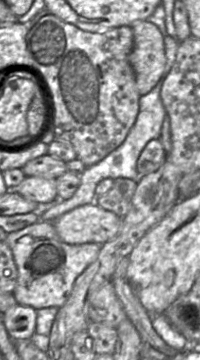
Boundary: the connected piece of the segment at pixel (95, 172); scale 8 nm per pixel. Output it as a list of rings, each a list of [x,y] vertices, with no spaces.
[[[166,34],[164,35],[164,46],[166,53],[166,64],[164,72],[156,86],[149,93],[140,97],[139,113],[137,115],[135,123],[131,127],[123,143],[120,146],[118,146],[115,150],[110,152],[101,161],[92,166],[87,167],[85,171],[81,174],[81,183],[77,188],[76,192],[74,193],[74,195],[67,200],[57,199],[54,205],[51,206],[41,215],[40,221],[54,221],[62,214],[70,210],[73,210],[76,207],[95,202],[97,198],[96,187],[98,183],[105,178],[112,179],[130,178],[138,182],[140,178],[140,175],[137,170],[137,160],[139,158],[139,155],[141,154],[145,145],[150,140],[159,139],[161,135],[163,120],[167,115],[161,100],[160,92],[162,89],[162,85],[176,60],[179,41],[176,38],[172,37],[171,35]]]

